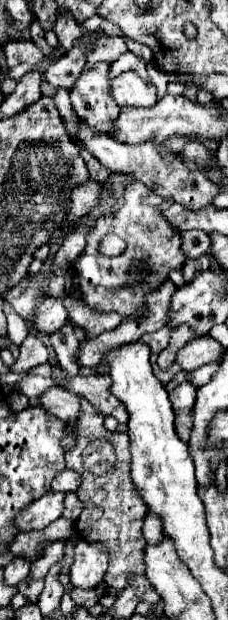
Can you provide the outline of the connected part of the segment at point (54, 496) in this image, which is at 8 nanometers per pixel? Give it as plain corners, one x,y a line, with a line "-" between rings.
49,491
45,493
39,501
33,501
23,509
19,515
19,529
21,531
33,531
33,529
43,529
55,519
59,519
65,511
65,493
55,493

